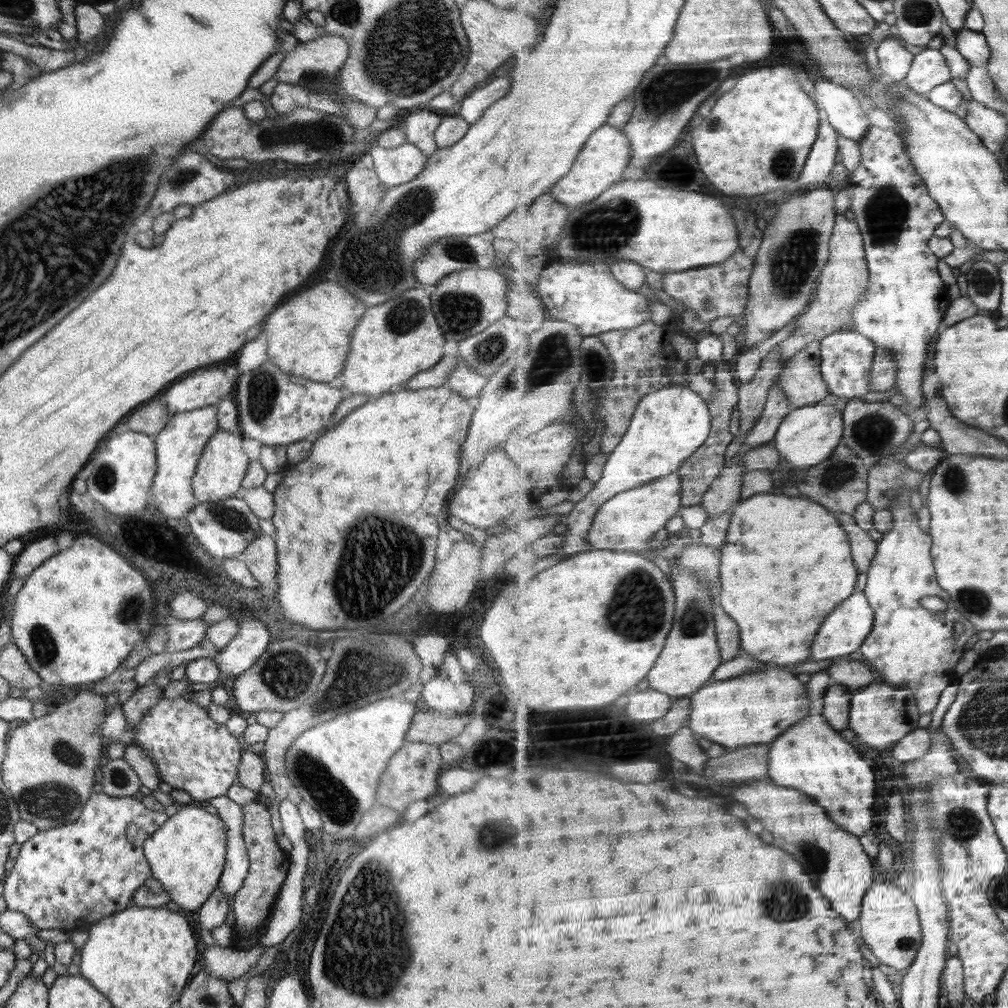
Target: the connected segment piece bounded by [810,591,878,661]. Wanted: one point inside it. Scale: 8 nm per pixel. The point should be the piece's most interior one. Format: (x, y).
(850, 625)

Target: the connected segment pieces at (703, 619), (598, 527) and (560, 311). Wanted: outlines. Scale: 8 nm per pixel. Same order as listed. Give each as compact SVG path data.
M675 561L671 563L671 568L672 582L677 592L677 619L665 651L647 677L652 688L680 699L694 695L702 687L706 687L725 662L718 638L715 598L711 588L694 571L676 564Z
M675 472L670 476L663 476L646 486L639 486L626 492L621 492L603 505L597 514L592 530L588 536L589 541L598 550L629 551L643 553L654 552L650 542L654 536L668 526L668 522L680 514L683 506L682 475Z
M540 263L537 272L537 293L546 304L551 318L575 324L584 336L596 336L617 330L628 330L651 321L651 299L646 289L630 290L622 281L616 280L614 268L606 264L560 264Z

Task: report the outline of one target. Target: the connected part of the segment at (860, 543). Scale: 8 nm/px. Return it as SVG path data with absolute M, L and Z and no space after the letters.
M840 512L837 516L849 532L850 540L853 542L853 556L858 568L861 569L861 572L869 573L873 567L872 563L878 555L879 542L858 524L854 515Z

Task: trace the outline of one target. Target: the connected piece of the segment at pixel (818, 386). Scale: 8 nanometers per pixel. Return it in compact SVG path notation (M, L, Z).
M822 340L798 354L782 371L780 382L794 408L824 402L831 390L822 368Z

